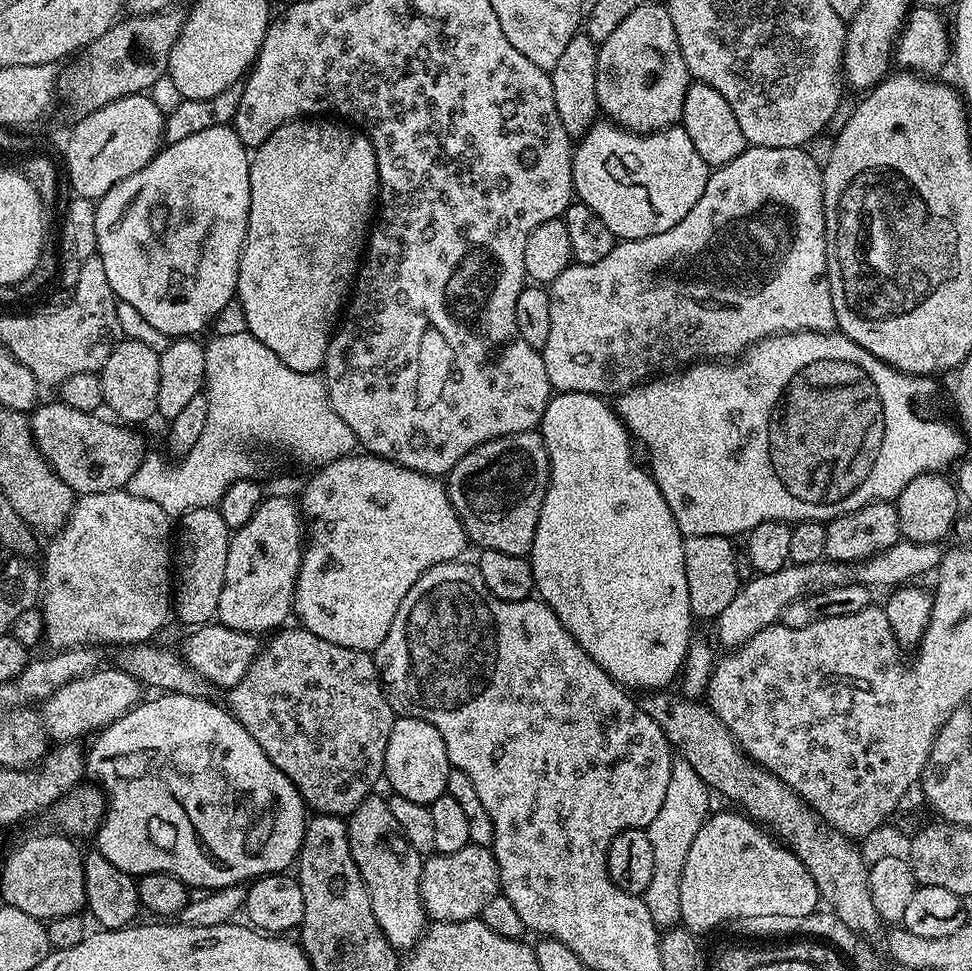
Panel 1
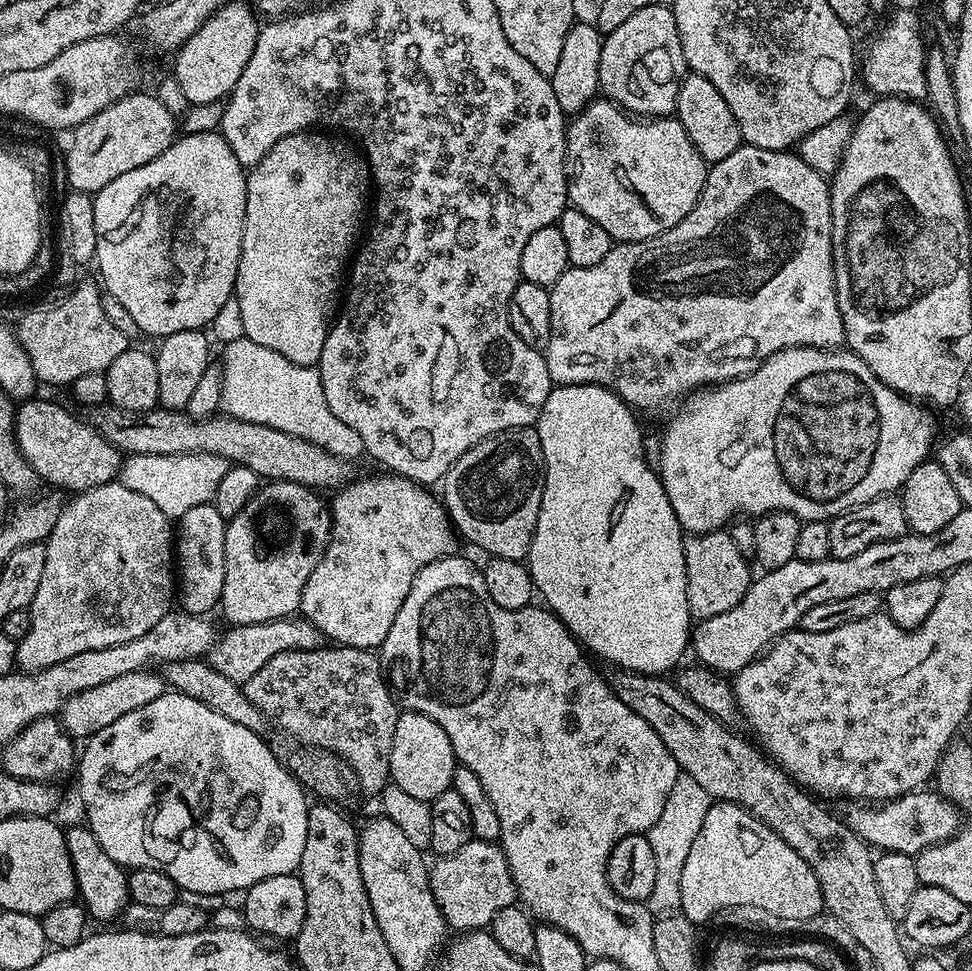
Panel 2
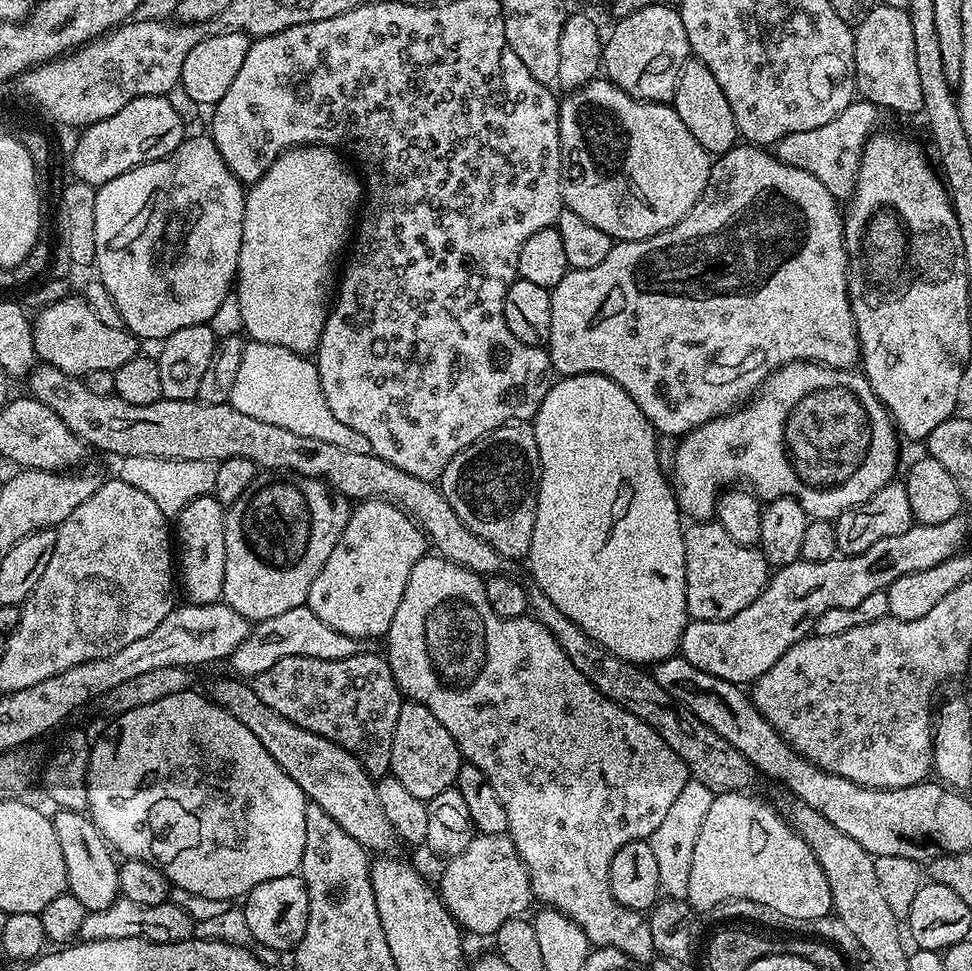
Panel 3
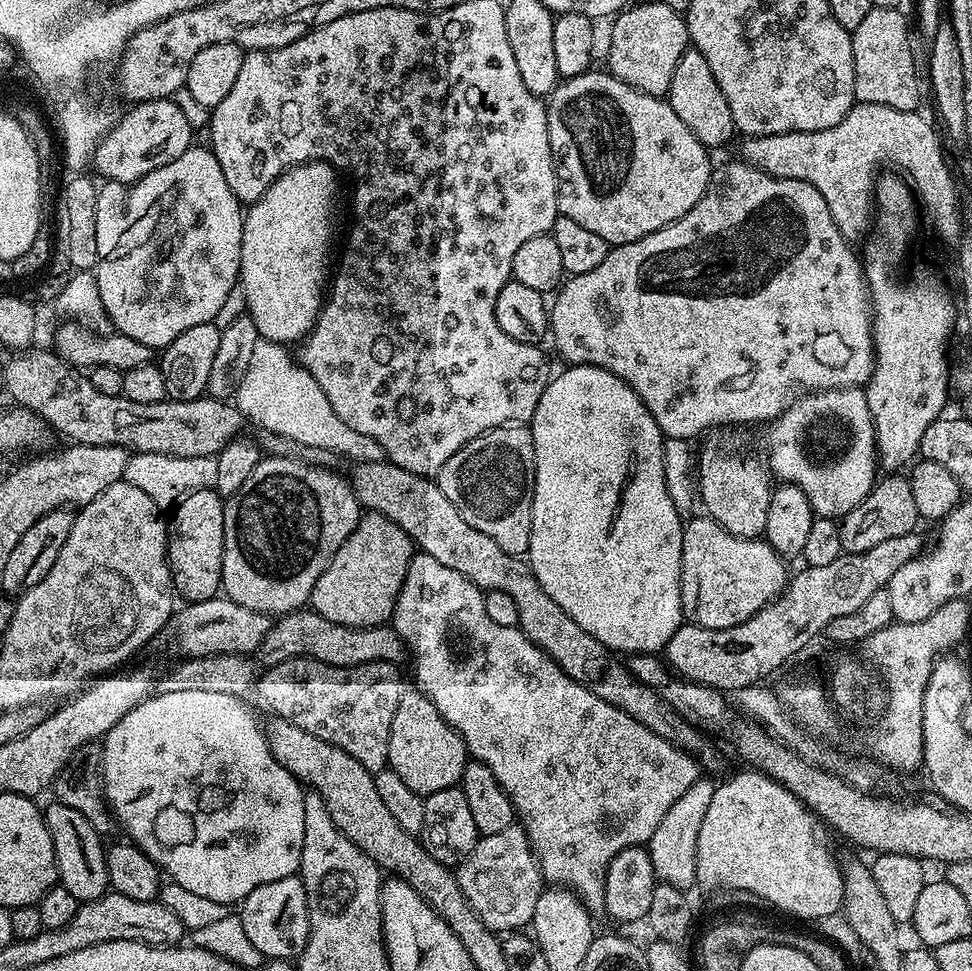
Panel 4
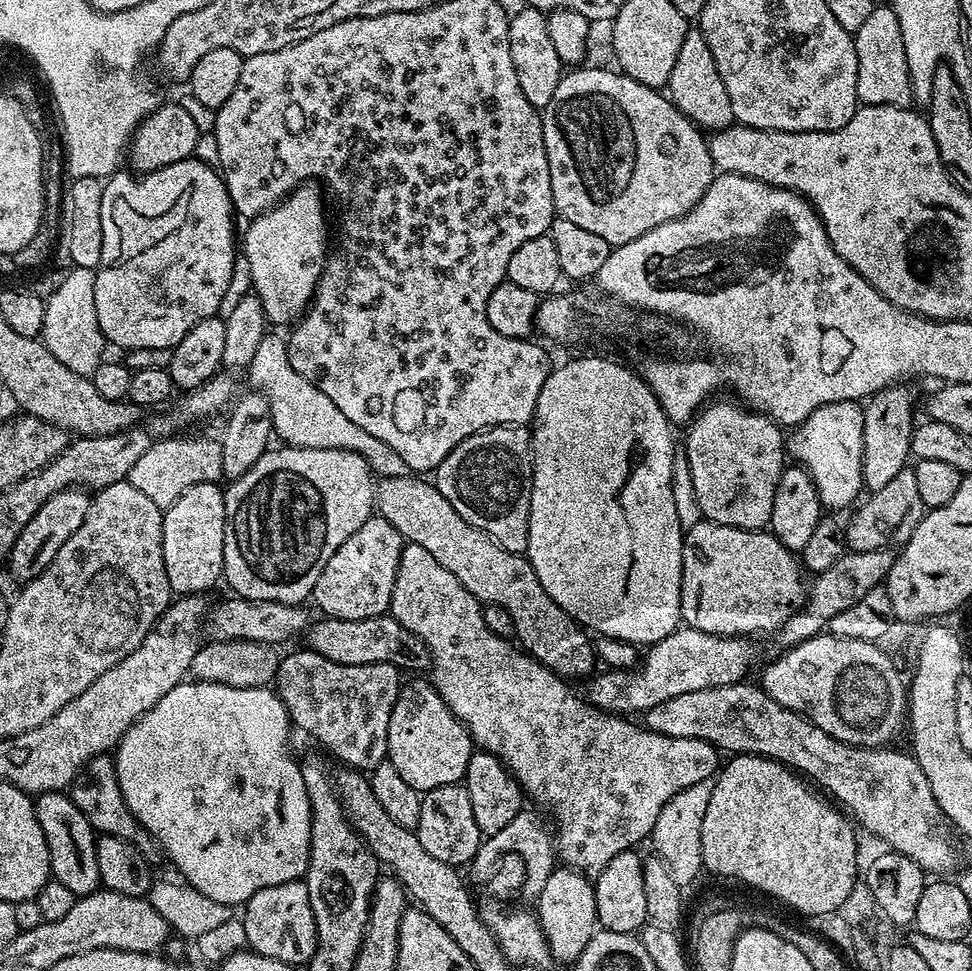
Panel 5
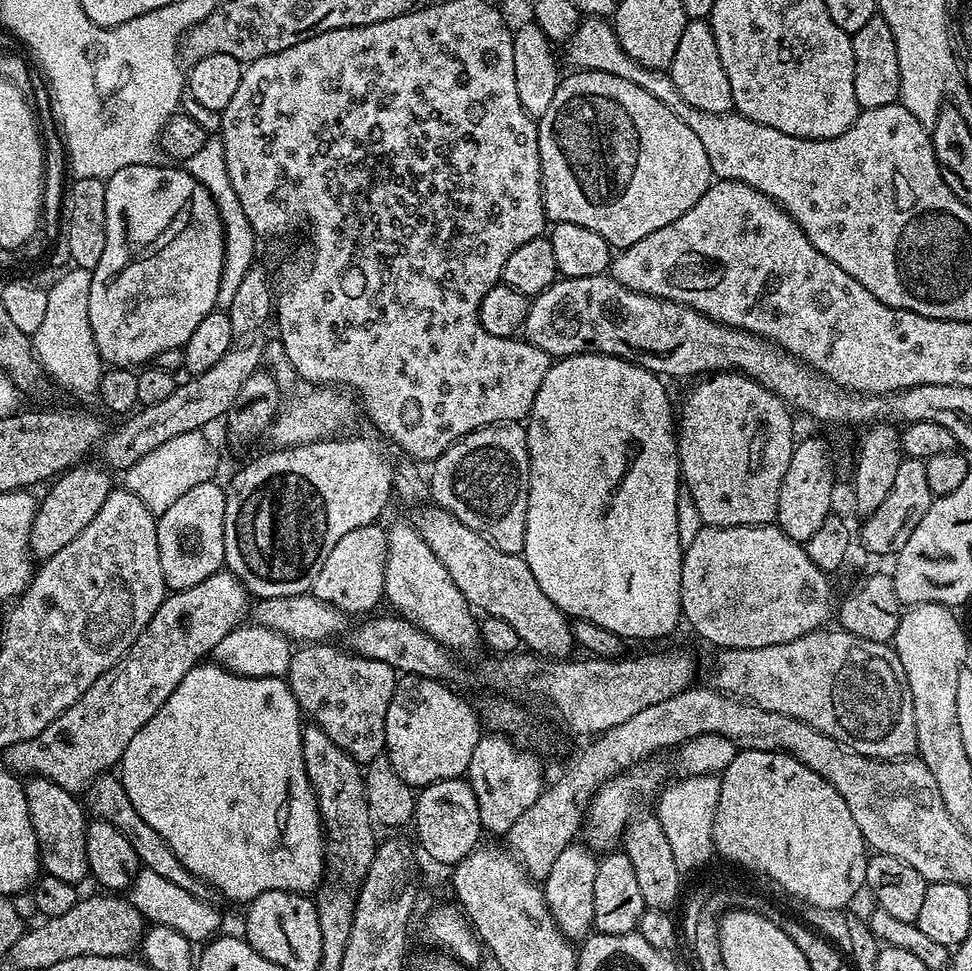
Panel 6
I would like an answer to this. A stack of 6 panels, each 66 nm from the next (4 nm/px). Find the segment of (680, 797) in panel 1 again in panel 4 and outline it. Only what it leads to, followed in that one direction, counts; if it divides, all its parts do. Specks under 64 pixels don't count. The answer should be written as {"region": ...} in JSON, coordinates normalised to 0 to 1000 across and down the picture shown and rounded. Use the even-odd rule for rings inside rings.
{"region":[[[721,801],[681,838],[681,847],[677,847],[677,855],[667,864],[666,875],[669,888],[673,888],[675,905],[680,910],[688,910],[707,920],[708,915],[715,916],[716,908],[716,881],[718,880],[718,855],[722,855],[722,842],[726,842],[726,834],[730,831],[730,822],[735,822],[737,807]]]}

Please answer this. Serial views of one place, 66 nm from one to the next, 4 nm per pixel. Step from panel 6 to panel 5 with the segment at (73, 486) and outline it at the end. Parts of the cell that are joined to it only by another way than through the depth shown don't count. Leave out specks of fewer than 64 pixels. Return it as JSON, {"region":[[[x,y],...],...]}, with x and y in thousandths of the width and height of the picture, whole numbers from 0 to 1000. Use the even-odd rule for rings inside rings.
{"region":[[[72,502],[47,513],[47,517],[43,517],[43,521],[39,521],[39,529],[35,529],[35,533],[31,533],[31,538],[27,538],[27,542],[21,547],[14,558],[12,570],[8,572],[6,584],[12,588],[13,595],[21,597],[20,599],[39,595],[43,591],[43,587],[47,587],[47,583],[51,583],[51,579],[56,579],[56,571],[60,571],[60,566],[64,566],[64,558],[68,558],[68,554],[72,554],[72,550],[76,550],[76,546],[80,546],[80,542],[84,542],[84,538],[88,538],[92,518],[92,508],[85,503]]]}

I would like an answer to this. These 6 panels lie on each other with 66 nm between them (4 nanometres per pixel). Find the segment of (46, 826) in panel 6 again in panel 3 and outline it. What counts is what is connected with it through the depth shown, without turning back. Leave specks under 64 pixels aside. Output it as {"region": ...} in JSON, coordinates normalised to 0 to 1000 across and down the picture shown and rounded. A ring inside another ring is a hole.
{"region":[[[59,835],[52,841],[56,855],[60,859],[60,868],[64,870],[64,884],[68,887],[68,908],[70,918],[84,929],[90,939],[109,937],[123,923],[121,912],[120,883],[106,859],[97,851],[95,841],[85,836]]]}

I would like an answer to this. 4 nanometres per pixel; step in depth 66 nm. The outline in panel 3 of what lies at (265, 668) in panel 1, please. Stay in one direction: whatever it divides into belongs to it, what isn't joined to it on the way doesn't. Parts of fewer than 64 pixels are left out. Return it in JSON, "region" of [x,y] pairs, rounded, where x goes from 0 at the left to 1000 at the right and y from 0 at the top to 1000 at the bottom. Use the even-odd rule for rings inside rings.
{"region":[[[372,669],[364,678],[351,680],[290,678],[290,682],[282,682],[278,690],[262,696],[261,708],[265,719],[270,719],[270,723],[274,723],[278,731],[286,731],[290,739],[298,739],[298,744],[323,756],[331,756],[331,760],[340,760],[340,764],[364,777],[383,800],[400,798],[403,790],[401,777],[405,768],[405,748],[409,748],[414,714],[394,675],[386,676],[379,669]]]}

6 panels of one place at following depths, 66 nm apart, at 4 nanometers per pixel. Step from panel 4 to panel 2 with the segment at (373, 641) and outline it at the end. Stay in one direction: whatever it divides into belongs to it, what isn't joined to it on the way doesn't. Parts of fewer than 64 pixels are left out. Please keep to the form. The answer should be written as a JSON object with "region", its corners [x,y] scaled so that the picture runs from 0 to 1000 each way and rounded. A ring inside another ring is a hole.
{"region":[[[293,636],[265,641],[264,643],[244,643],[234,648],[236,651],[225,656],[212,677],[214,684],[224,690],[224,694],[233,694],[237,702],[250,706],[254,700],[261,698],[282,674],[290,674],[298,669],[323,669],[330,666],[331,656],[328,649],[315,637]]]}

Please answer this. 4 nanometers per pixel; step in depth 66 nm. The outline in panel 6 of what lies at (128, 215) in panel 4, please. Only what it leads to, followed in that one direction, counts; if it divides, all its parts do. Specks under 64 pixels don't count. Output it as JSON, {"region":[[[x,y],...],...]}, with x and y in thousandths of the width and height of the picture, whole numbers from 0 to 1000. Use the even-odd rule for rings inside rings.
{"region":[[[164,168],[158,169],[139,169],[138,171],[130,171],[130,175],[121,175],[121,179],[112,181],[107,195],[109,196],[109,257],[105,257],[105,266],[101,269],[101,274],[94,277],[95,289],[93,290],[93,338],[97,344],[97,352],[101,356],[101,365],[108,376],[118,377],[121,379],[136,379],[137,377],[148,377],[153,373],[159,372],[163,365],[167,365],[167,360],[179,360],[180,358],[188,358],[189,353],[195,348],[195,344],[200,344],[200,340],[204,337],[204,332],[208,332],[208,327],[212,327],[212,323],[223,320],[222,308],[224,307],[224,290],[228,290],[228,278],[230,277],[230,234],[226,228],[224,212],[220,208],[220,204],[214,198],[212,192],[208,192],[208,187],[204,187],[185,171],[177,171],[181,173],[165,173]]]}

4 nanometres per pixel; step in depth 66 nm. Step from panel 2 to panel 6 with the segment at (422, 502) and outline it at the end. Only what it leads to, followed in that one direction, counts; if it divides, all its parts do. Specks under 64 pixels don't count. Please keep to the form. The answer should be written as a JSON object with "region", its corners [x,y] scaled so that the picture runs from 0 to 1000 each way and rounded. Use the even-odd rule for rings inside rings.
{"region":[[[390,539],[378,540],[377,542],[368,542],[368,546],[360,546],[360,550],[356,550],[344,561],[344,566],[340,566],[340,572],[335,575],[335,583],[331,583],[331,587],[327,587],[327,595],[323,595],[321,605],[319,607],[320,613],[326,614],[331,620],[342,622],[348,628],[357,630],[359,632],[365,632],[365,630],[374,630],[370,632],[379,632],[387,626],[390,622],[393,622],[395,618],[395,605],[397,604],[397,566],[399,565],[399,550]]]}

